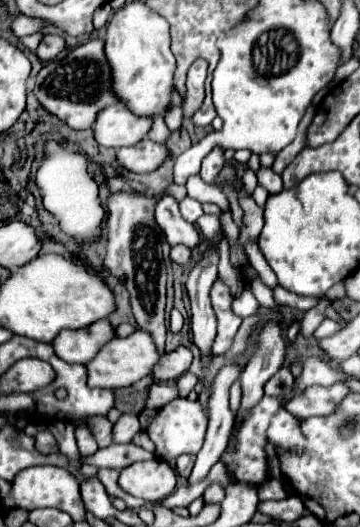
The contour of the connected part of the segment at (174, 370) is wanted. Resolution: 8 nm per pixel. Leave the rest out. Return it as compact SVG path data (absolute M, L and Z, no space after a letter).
M180 346L173 352L167 353L155 365L153 370L154 379L167 381L177 379L186 372L193 360L193 354L189 347Z

